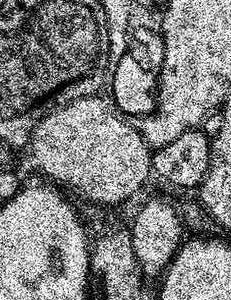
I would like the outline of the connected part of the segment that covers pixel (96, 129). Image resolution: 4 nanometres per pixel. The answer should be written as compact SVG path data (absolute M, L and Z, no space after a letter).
M93 95L91 97L81 97L79 100L71 101L67 105L58 106L54 110L50 110L45 114L43 120L33 129L30 138L29 150L32 151L36 162L41 166L42 170L51 175L57 175L60 182L77 190L87 199L99 204L119 204L133 197L145 184L152 175L152 149L146 144L142 138L142 134L115 108L114 104L104 95Z

